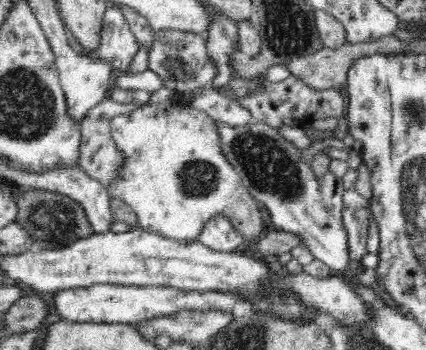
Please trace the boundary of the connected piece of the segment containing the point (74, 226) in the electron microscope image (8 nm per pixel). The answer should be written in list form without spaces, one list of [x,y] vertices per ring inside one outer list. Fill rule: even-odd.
[[[30,190],[19,198],[18,204],[16,222],[40,250],[62,250],[95,232],[82,208],[58,193]]]

